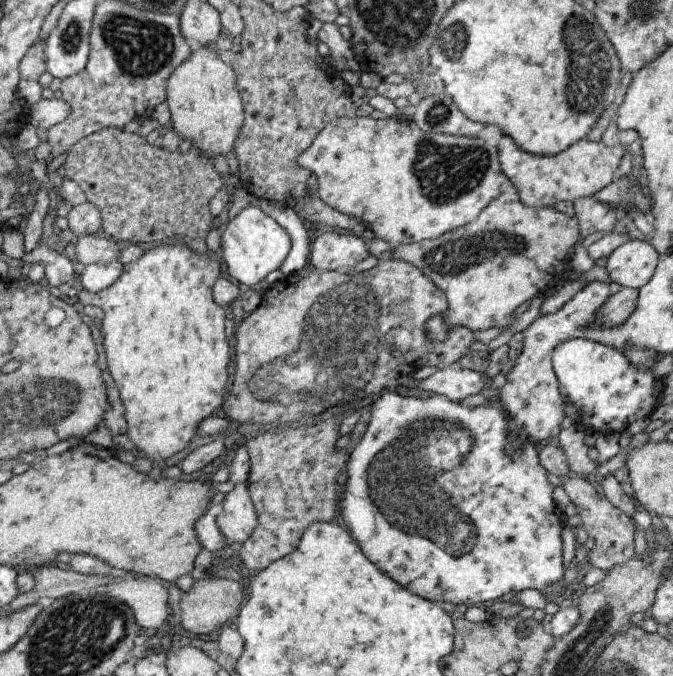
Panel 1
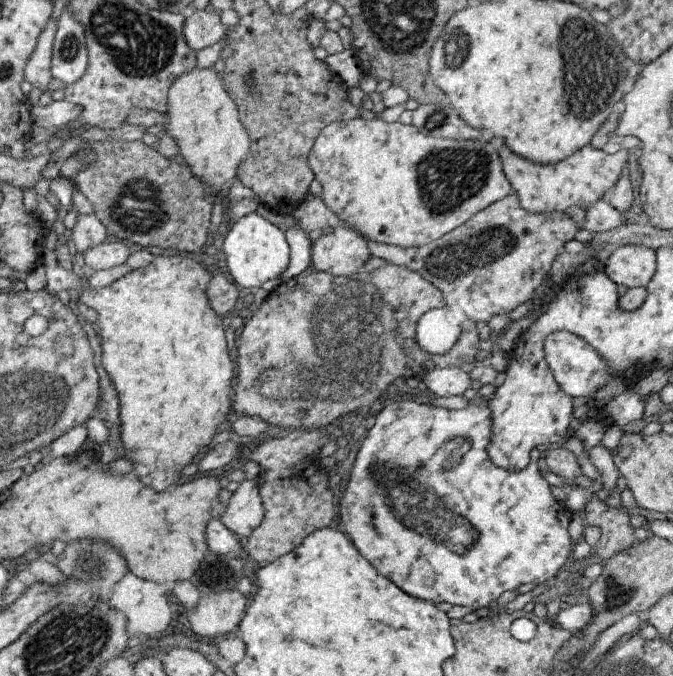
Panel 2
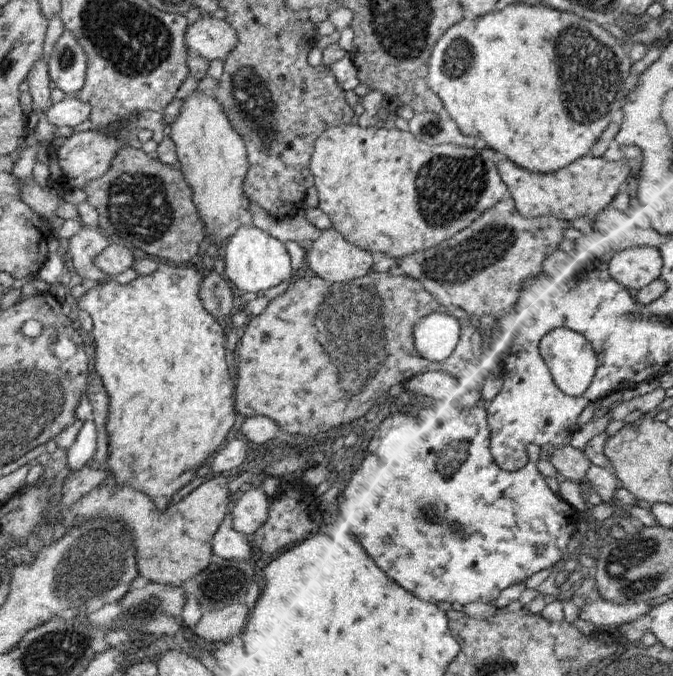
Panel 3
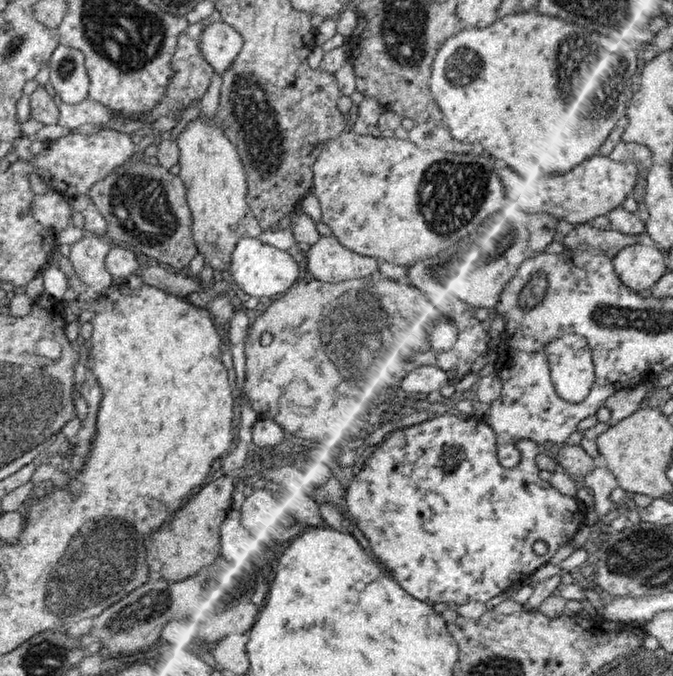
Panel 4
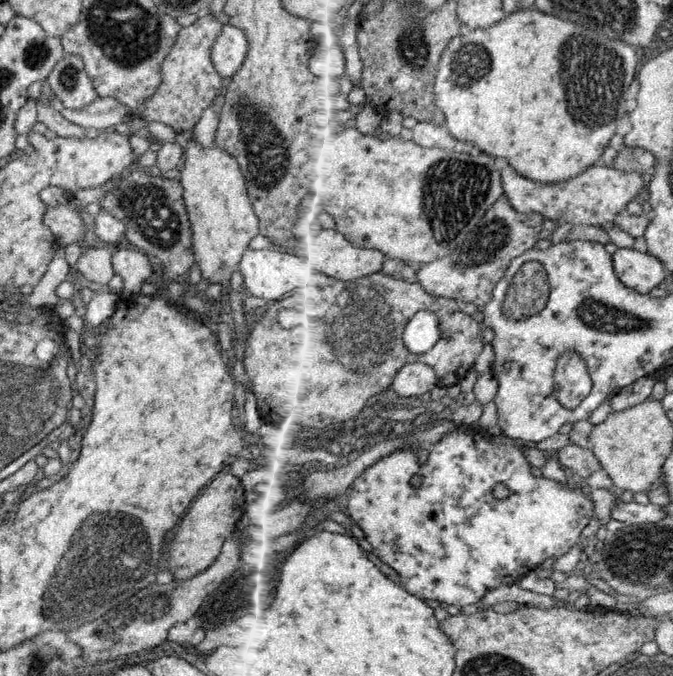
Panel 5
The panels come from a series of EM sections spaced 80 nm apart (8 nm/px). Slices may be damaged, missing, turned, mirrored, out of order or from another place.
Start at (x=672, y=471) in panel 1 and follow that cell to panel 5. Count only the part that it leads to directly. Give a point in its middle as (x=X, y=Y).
(x=631, y=444)

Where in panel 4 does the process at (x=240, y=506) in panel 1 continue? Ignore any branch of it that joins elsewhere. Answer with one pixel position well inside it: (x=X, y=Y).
(x=261, y=510)

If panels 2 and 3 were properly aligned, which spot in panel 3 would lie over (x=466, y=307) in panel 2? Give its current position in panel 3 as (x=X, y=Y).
(x=464, y=309)

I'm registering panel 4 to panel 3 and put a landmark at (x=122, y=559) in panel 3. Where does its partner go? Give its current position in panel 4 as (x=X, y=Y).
(x=122, y=560)

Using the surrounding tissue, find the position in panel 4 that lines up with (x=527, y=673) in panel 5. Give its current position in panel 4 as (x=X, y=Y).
(x=528, y=674)

